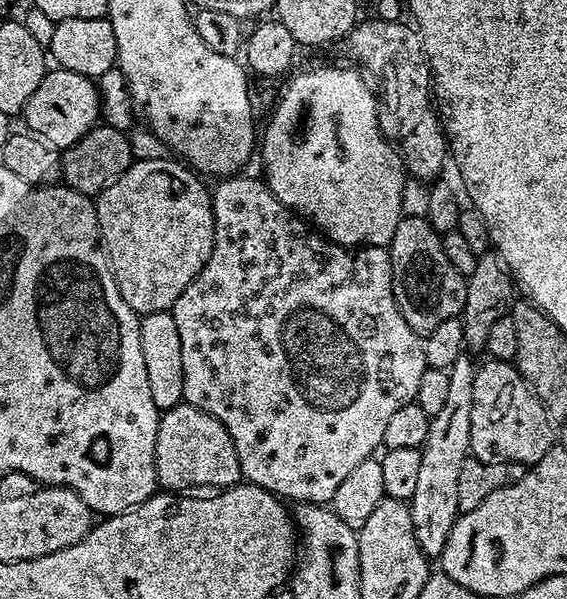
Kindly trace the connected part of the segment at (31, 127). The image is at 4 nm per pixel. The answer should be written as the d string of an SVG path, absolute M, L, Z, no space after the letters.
M52 69L43 81L30 93L22 112L22 120L29 132L39 135L50 145L61 149L72 147L82 136L97 126L100 119L100 98L98 87L91 79L63 69Z

